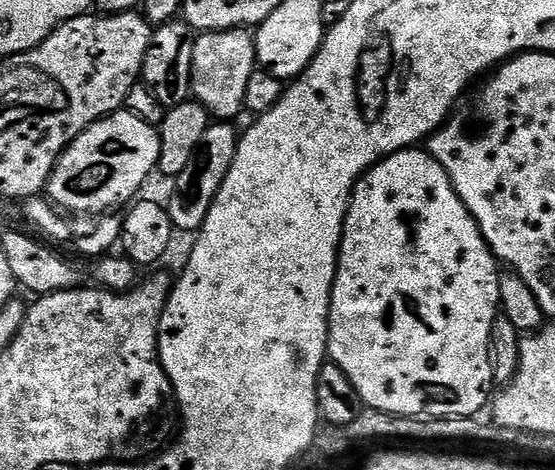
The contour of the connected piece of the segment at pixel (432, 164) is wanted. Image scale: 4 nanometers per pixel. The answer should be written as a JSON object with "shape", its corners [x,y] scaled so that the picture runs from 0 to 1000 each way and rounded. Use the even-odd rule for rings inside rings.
{"shape":[[[764,315],[719,319],[715,328],[688,338],[659,364],[634,409],[627,457],[620,464],[620,491],[613,504],[613,540],[605,547],[605,594],[598,606],[591,666],[589,760],[609,774],[609,783],[616,783],[623,800],[631,800],[631,817],[645,826],[645,843],[652,843],[658,866],[667,870],[739,889],[849,889],[863,883],[863,872],[872,862],[872,870],[881,862],[890,838],[883,783],[883,706],[890,698],[894,670],[903,666],[897,630],[903,581],[894,543],[876,519],[854,460],[814,398],[811,374],[800,364],[796,349]]]}

